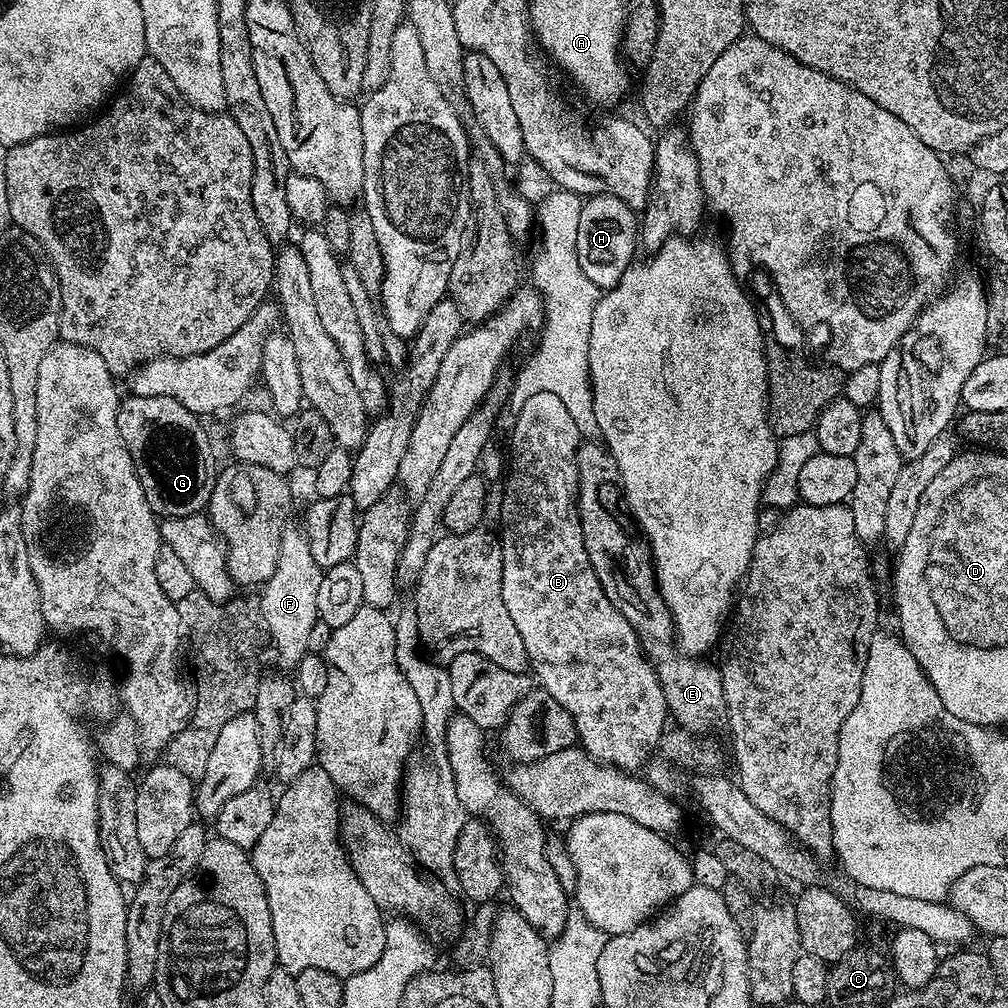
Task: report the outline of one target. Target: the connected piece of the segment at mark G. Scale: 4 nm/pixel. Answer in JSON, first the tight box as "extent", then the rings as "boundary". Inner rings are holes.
{"extent":[118,394,218,517],"boundary":[[[128,394],[121,399],[118,410],[118,430],[134,462],[138,482],[142,482],[146,502],[150,502],[157,517],[189,516],[195,512],[203,513],[207,509],[216,485],[218,463],[216,464],[215,458],[212,457],[212,444],[208,441],[208,432],[204,429],[204,424],[205,421],[201,417],[186,410],[182,402],[174,402],[174,398]]]}

